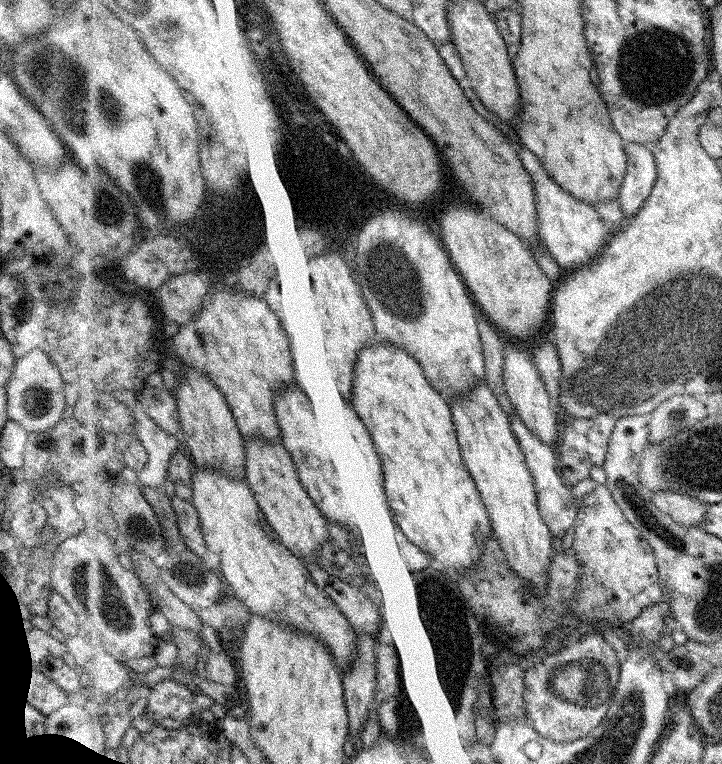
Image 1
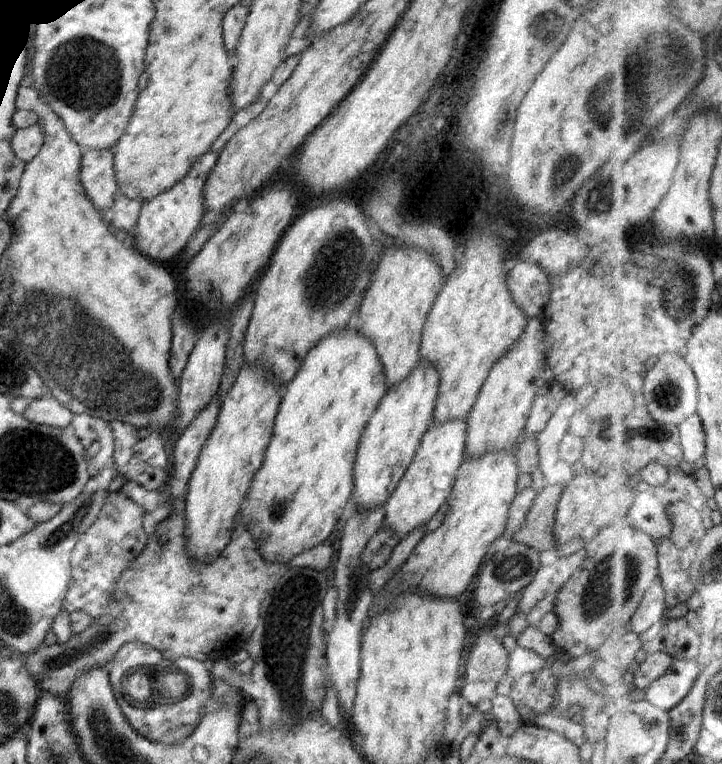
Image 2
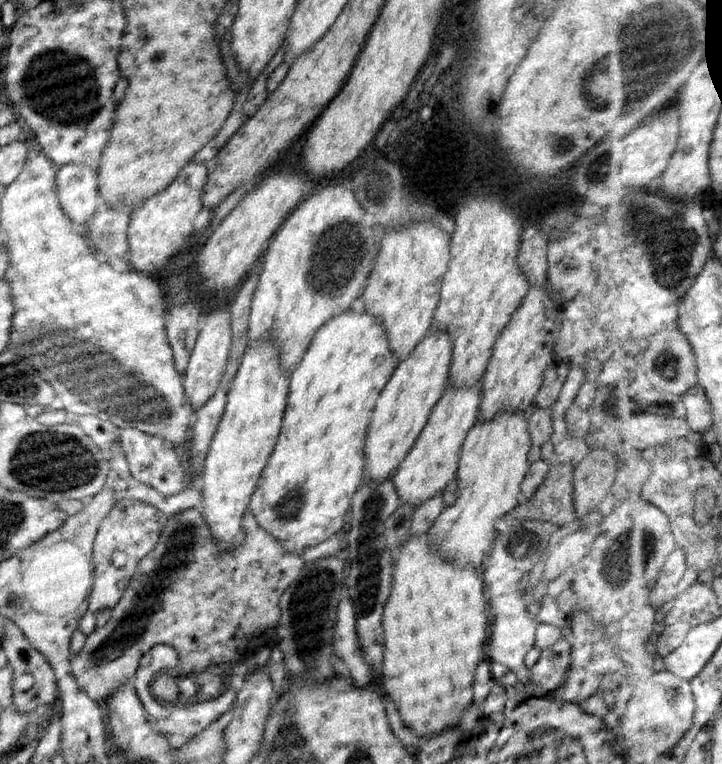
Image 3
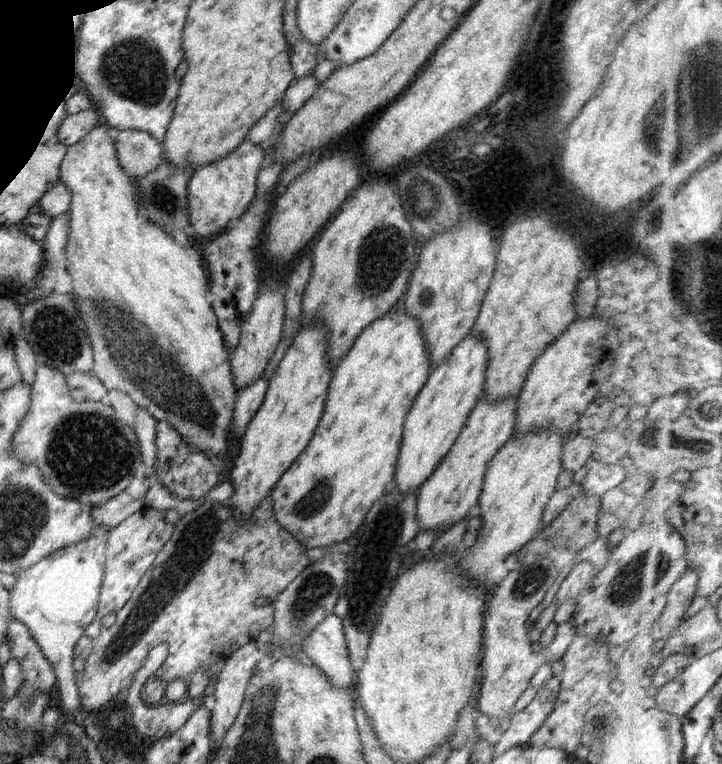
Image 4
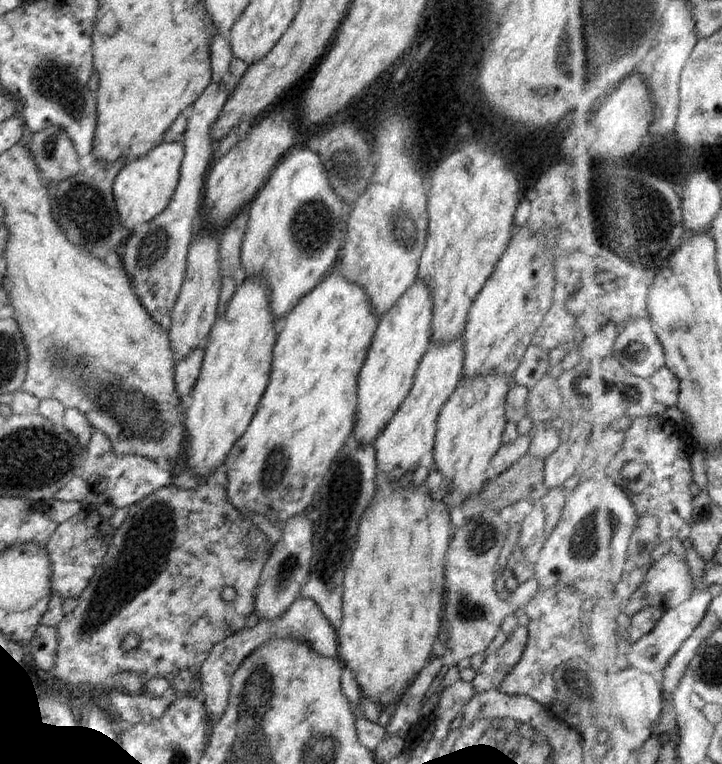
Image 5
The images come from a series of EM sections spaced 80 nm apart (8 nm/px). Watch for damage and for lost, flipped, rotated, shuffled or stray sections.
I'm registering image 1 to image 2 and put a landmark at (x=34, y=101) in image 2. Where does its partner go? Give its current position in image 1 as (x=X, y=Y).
(x=703, y=96)

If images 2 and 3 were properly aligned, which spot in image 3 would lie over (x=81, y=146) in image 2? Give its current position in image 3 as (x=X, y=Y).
(x=60, y=164)

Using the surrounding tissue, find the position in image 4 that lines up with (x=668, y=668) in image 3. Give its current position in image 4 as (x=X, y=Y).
(x=661, y=704)

